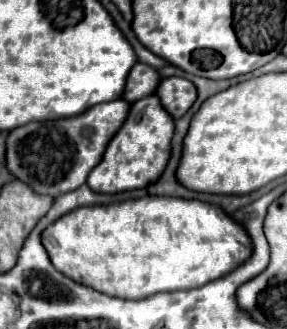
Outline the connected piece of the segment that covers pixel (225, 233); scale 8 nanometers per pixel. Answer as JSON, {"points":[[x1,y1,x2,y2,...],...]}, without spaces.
{"points":[[145,195,141,199,81,207,43,233,51,263,65,277,111,297,145,299,157,293,203,287,253,255,253,243,219,205,195,199]]}

